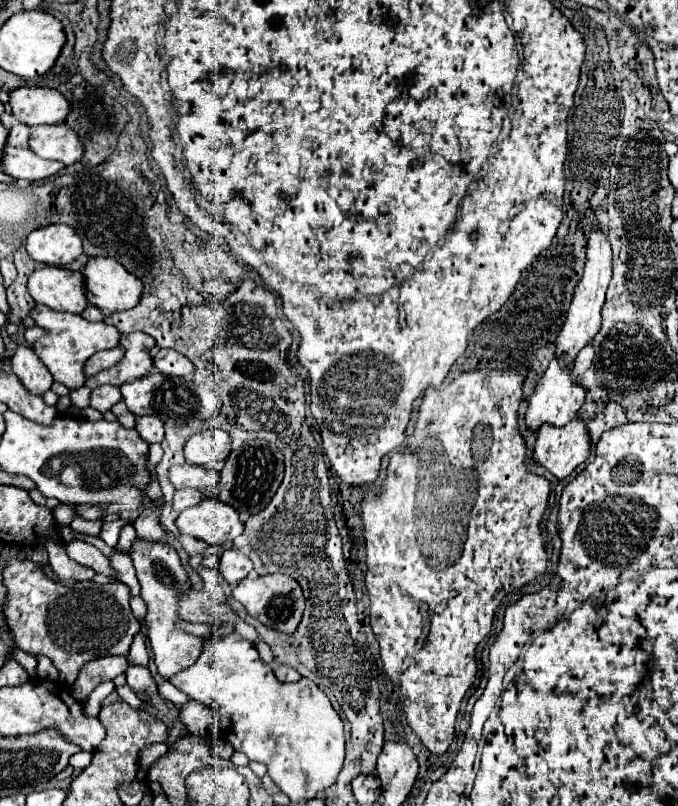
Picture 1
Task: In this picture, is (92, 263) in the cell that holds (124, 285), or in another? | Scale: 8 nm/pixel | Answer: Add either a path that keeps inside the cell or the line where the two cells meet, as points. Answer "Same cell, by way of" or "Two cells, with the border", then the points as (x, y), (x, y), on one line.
Same cell, by way of (106, 277)

